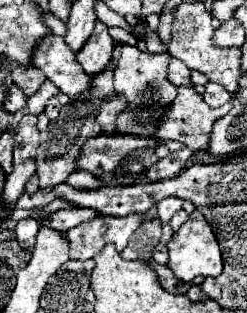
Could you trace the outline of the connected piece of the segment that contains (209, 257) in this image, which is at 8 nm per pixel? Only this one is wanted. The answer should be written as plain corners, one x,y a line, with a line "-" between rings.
199,210
191,212
189,220
173,234
167,248
169,248
169,268
183,282
191,282
197,276
205,276
205,278
219,276
223,272
223,258
221,258
219,242
215,238
209,222
201,216

